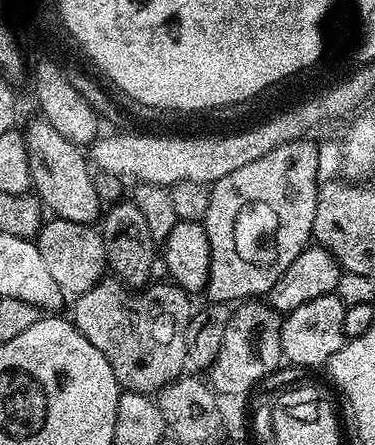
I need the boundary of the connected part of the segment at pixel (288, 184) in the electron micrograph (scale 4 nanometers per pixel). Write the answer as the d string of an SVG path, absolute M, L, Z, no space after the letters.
M298 139L294 141L283 142L277 145L273 150L267 151L259 159L254 162L246 163L237 171L223 176L212 183L209 191L209 206L207 207L207 215L204 219L205 230L207 231L207 239L211 243L211 267L209 268L209 281L205 285L204 296L209 296L208 300L213 303L240 303L246 299L256 298L258 295L268 295L275 287L275 283L279 283L279 279L283 275L283 271L287 271L287 267L291 267L291 263L295 263L297 256L302 253L310 244L313 236L313 224L315 223L315 207L317 206L317 186L319 184L319 176L317 177L317 149L309 142L309 139Z

